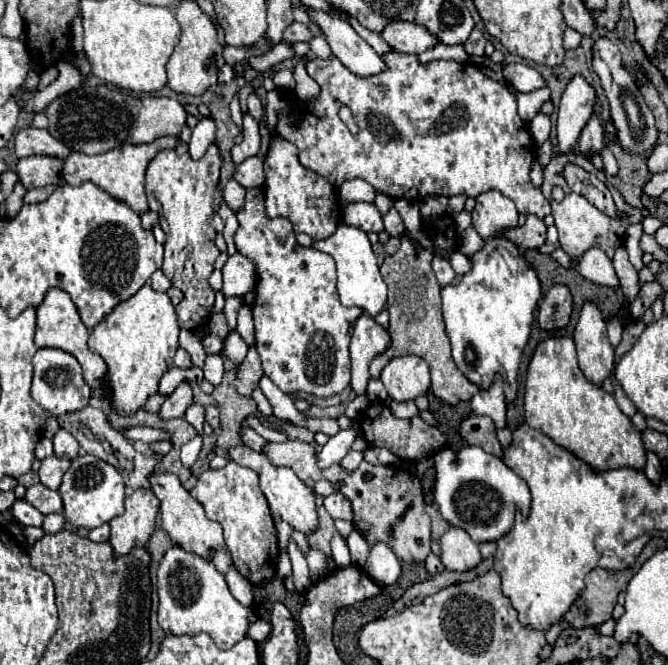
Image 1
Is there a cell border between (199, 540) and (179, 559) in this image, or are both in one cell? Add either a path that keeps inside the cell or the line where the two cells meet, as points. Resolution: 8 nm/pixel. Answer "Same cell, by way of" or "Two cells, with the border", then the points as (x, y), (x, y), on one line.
Two cells, with the border (174, 545), (180, 546), (187, 552), (197, 554), (197, 556), (201, 556), (205, 560), (209, 560), (224, 575)

